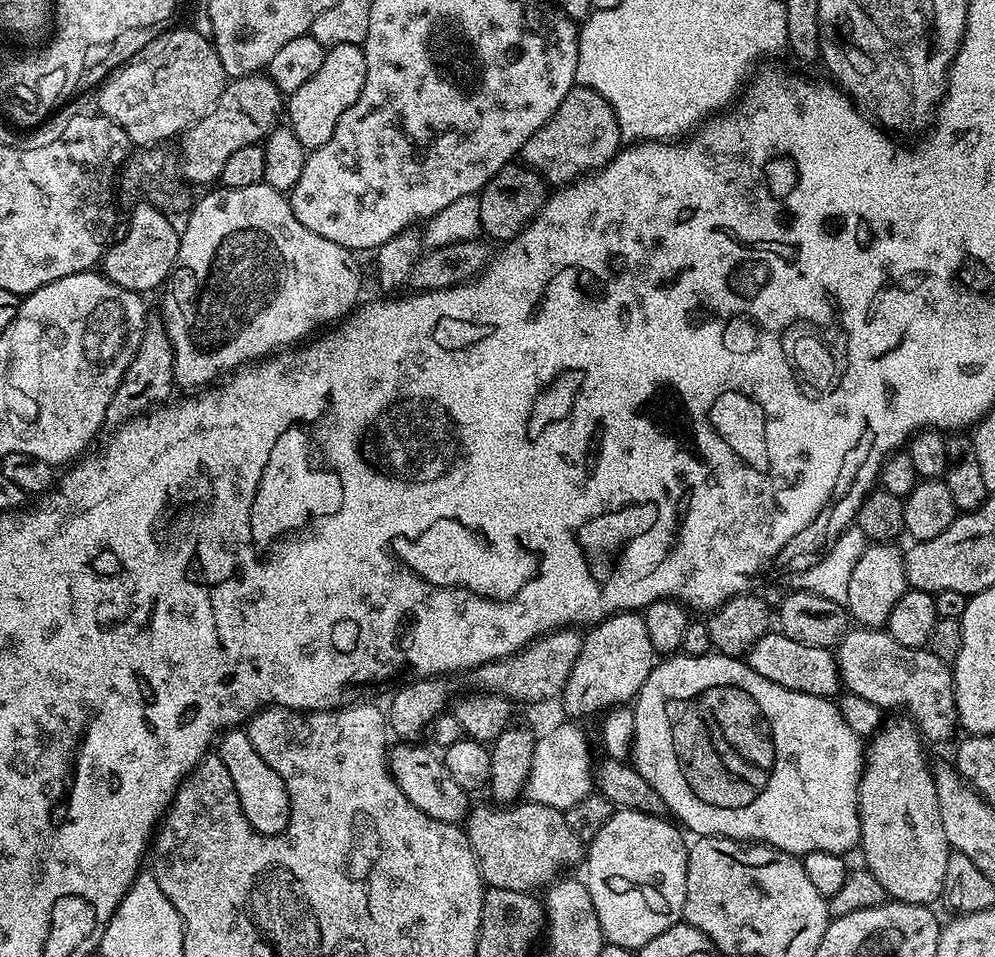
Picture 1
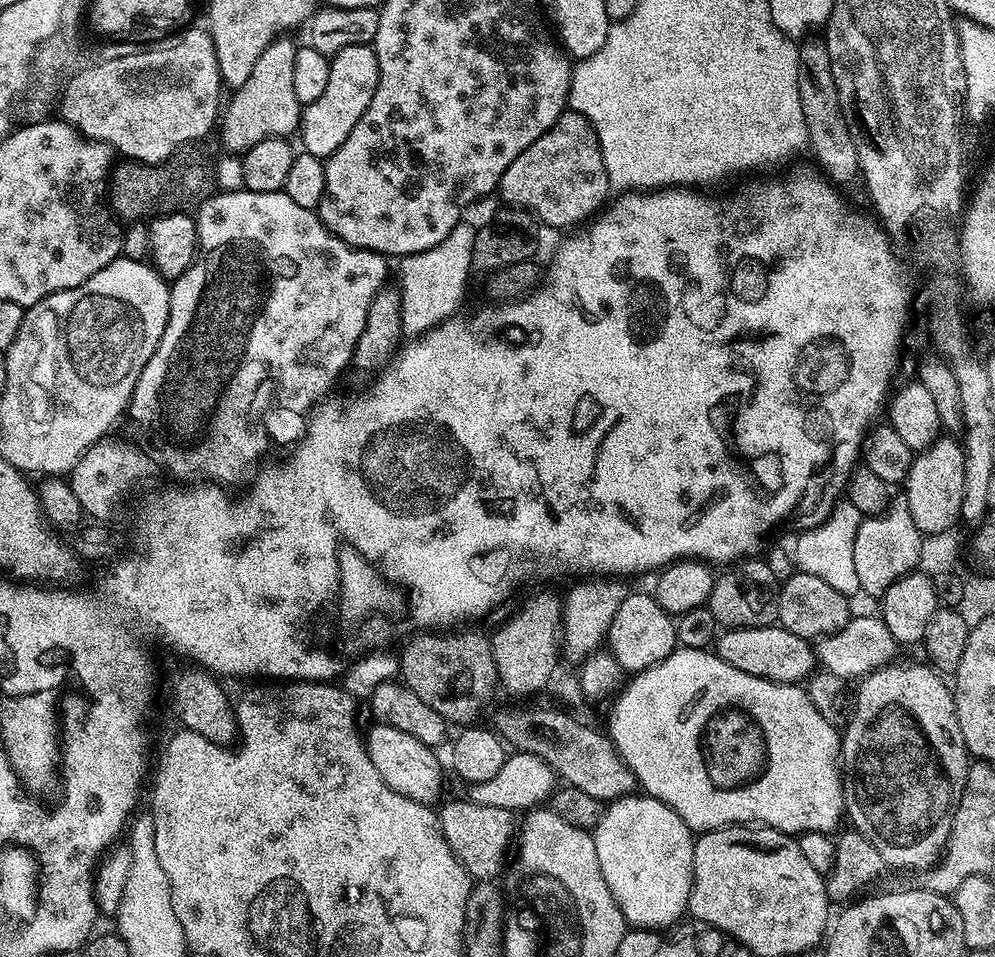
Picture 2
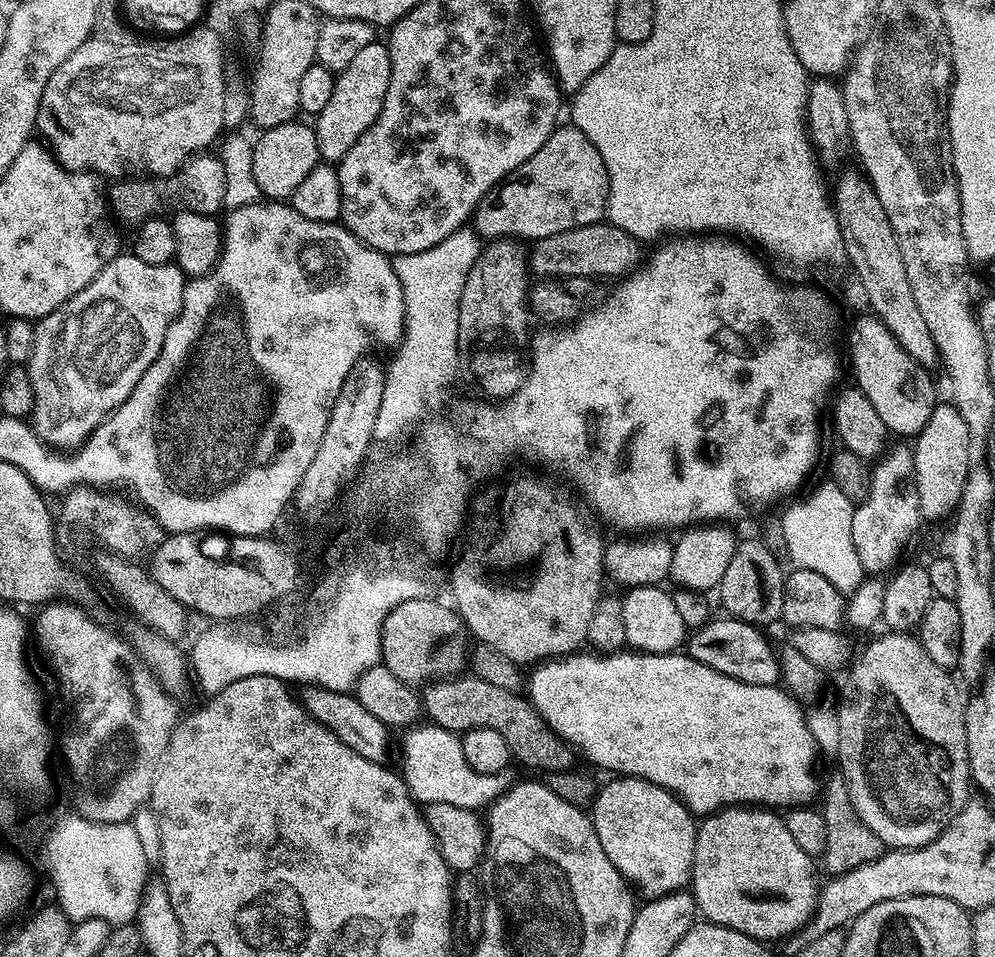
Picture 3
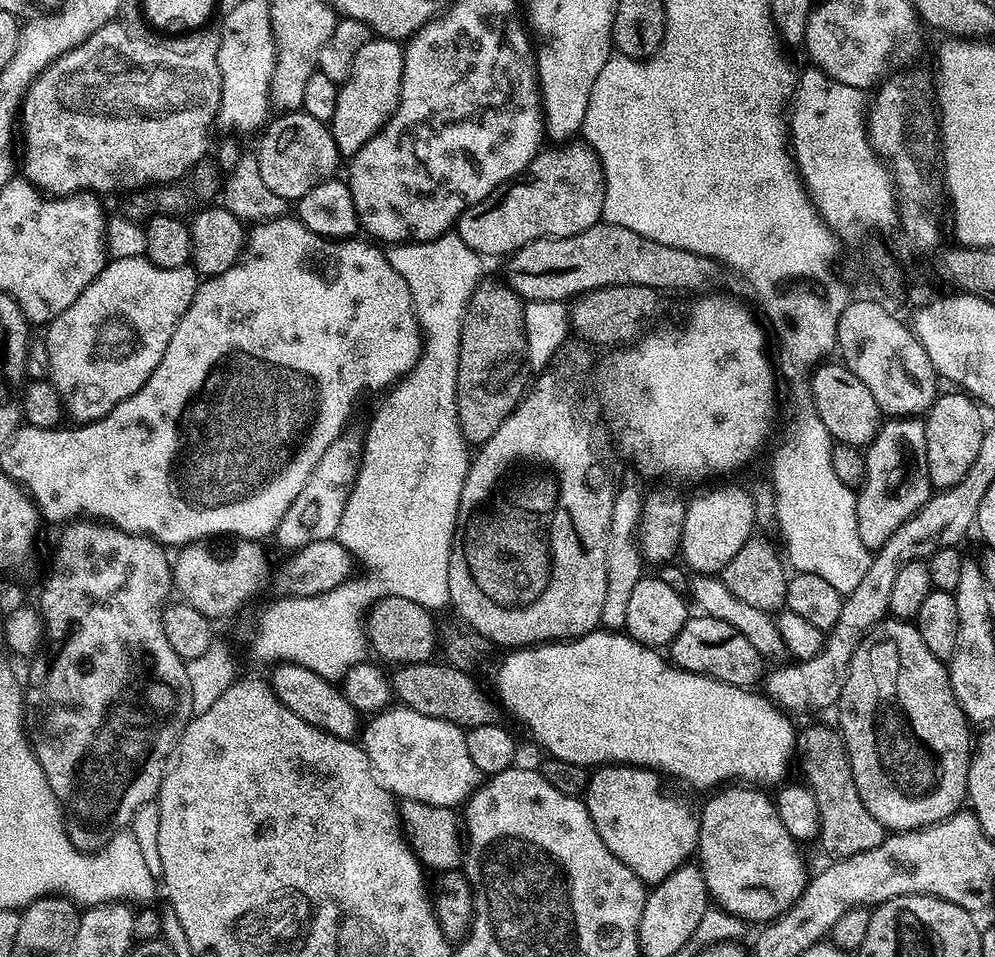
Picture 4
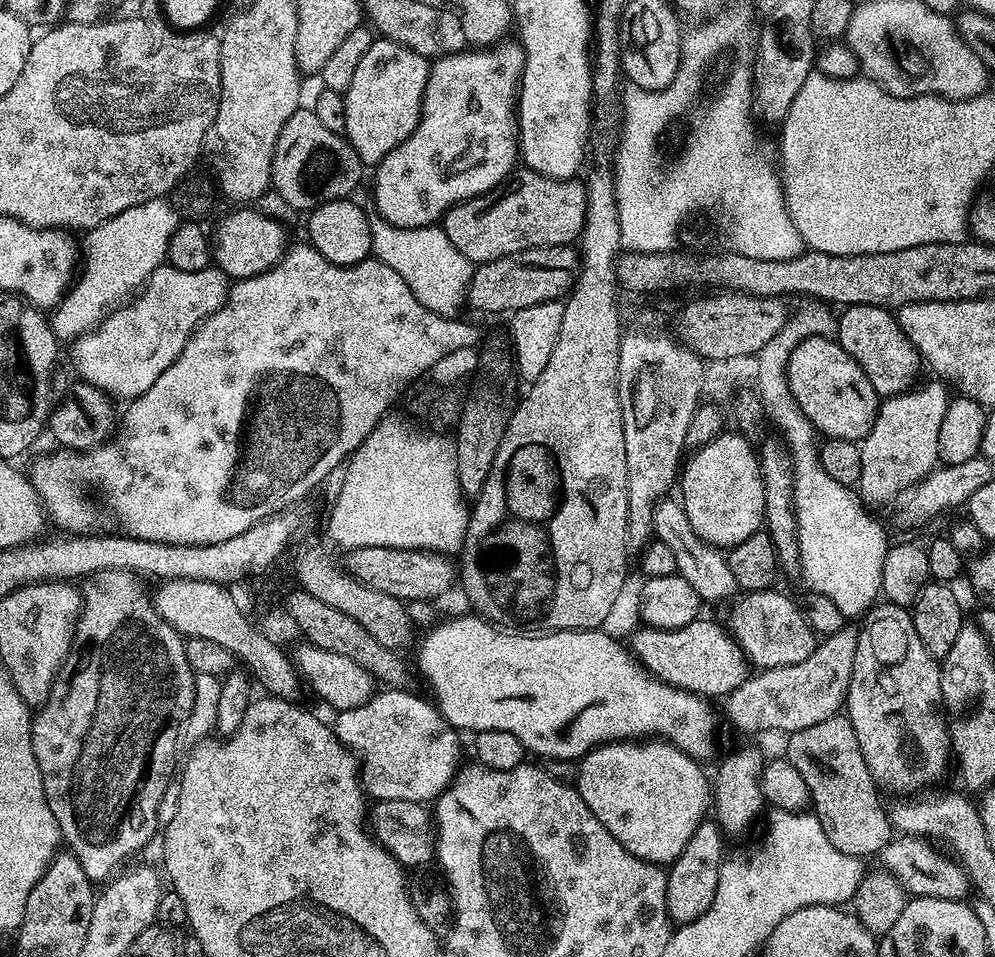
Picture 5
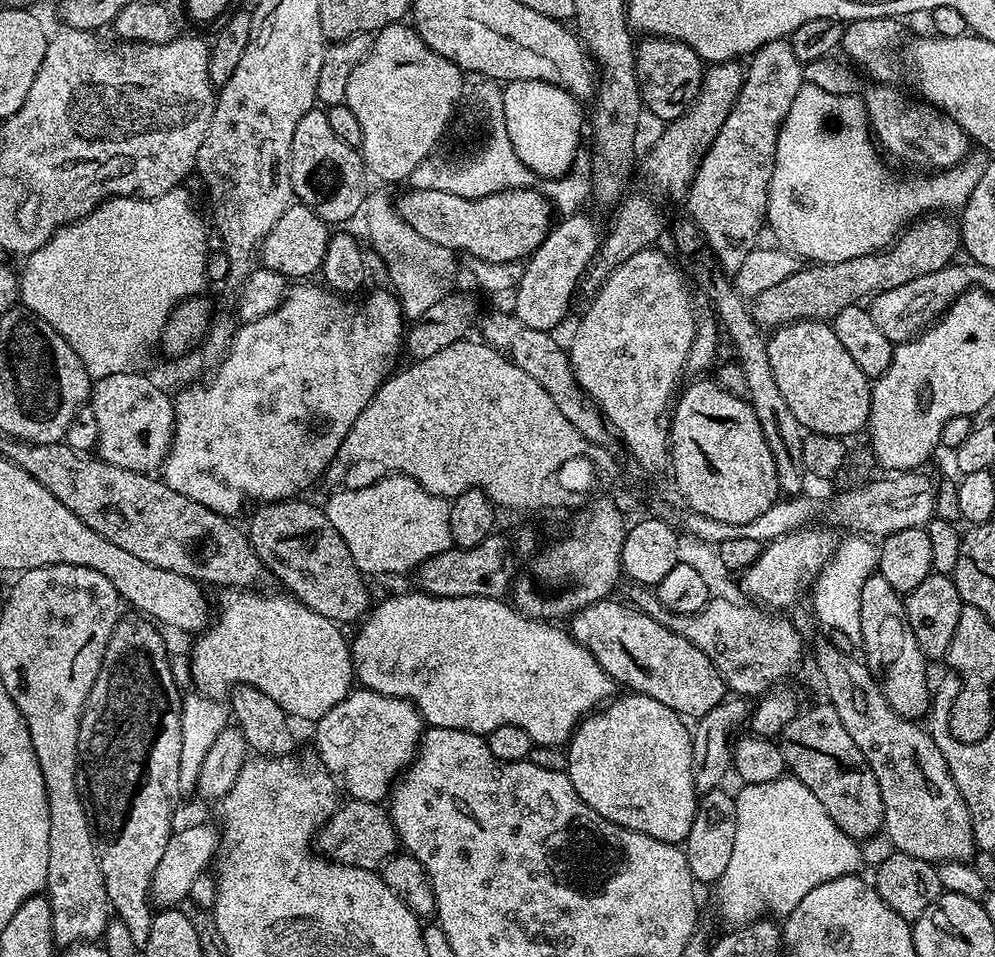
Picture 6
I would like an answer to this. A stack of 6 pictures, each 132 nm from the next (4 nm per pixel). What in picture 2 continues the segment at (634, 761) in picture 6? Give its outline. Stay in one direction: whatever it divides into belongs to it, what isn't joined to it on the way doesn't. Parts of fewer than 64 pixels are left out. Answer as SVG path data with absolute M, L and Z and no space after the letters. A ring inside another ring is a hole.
M633 794L613 800L605 807L601 820L595 826L594 835L598 850L598 866L602 866L602 878L606 878L606 886L610 886L610 894L629 925L633 929L671 929L683 917L680 915L688 912L688 899L692 893L692 829L661 800L647 794Z

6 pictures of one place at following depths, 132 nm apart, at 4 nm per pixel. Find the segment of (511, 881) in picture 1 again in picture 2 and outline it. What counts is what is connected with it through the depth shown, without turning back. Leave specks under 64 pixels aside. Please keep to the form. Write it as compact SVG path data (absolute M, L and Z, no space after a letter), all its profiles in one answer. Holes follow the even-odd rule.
M471 798L452 800L439 809L440 829L450 846L450 850L476 882L492 882L496 875L506 868L504 855L508 847L514 844L514 828L512 832L513 810L502 810L498 806L478 804ZM445 807L445 808L444 808ZM444 808L444 809L443 809Z

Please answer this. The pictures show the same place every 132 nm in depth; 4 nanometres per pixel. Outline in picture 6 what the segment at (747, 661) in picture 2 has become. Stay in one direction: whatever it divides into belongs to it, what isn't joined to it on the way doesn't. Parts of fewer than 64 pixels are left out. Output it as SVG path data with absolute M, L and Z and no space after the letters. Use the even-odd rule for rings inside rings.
M612 598L586 606L571 617L570 635L591 650L602 670L606 670L617 685L629 684L633 693L654 698L685 718L705 716L722 703L726 698L726 685L705 652L698 650L694 642L682 638L682 634L674 634L674 630L654 622L654 618L628 604L619 604Z

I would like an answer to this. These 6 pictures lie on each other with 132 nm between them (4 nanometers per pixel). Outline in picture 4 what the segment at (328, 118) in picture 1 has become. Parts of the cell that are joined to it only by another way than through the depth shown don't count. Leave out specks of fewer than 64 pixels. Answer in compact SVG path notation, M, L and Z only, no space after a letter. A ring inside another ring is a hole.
M370 38L358 55L347 80L340 85L338 107L330 121L332 137L341 157L350 158L384 129L384 124L392 115L400 101L402 74L404 70L404 49L395 40Z

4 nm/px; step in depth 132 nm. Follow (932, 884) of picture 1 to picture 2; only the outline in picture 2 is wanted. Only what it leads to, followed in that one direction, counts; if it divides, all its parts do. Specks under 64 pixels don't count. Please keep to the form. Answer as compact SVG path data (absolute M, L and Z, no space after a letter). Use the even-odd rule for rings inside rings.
M893 662L883 668L879 668L876 672L870 673L869 676L863 677L859 681L860 689L856 692L856 705L851 705L850 719L847 721L846 727L842 732L842 783L844 785L844 810L847 819L852 819L851 827L855 831L860 832L870 842L870 846L874 846L874 850L878 850L878 854L882 854L885 865L889 869L892 868L924 868L928 870L933 867L941 859L944 847L948 844L948 835L950 834L950 826L952 819L956 813L958 802L962 798L962 790L964 783L968 777L968 765L970 757L968 749L964 747L964 739L962 738L962 730L958 726L958 718L956 717L956 698L951 687L944 685L945 677L937 672L935 668L927 663L921 664L900 664L901 662Z

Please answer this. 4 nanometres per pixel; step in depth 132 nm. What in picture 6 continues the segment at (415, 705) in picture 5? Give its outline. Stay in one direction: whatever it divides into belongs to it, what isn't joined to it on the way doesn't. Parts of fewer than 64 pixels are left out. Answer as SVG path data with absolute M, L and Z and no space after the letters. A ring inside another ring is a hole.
M361 687L359 690L349 692L345 700L338 702L338 706L334 706L325 716L315 721L314 728L316 728L316 748L320 751L319 763L333 777L339 778L342 784L344 779L344 784L348 787L347 795L351 799L379 804L389 795L394 781L412 763L412 757L420 747L422 717L420 711L408 700L400 700L397 696L383 696Z

